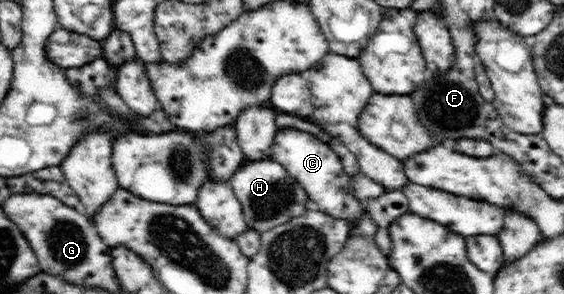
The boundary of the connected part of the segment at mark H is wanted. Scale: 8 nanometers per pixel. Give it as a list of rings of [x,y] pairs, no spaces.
[[[245,158],[239,171],[235,171],[235,175],[231,176],[229,183],[241,203],[247,227],[259,233],[286,224],[307,210],[308,196],[305,188],[273,158],[255,161]]]

